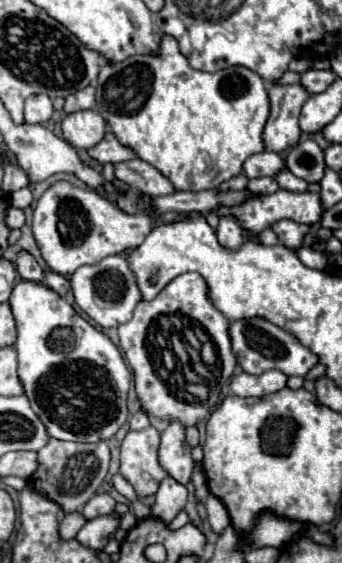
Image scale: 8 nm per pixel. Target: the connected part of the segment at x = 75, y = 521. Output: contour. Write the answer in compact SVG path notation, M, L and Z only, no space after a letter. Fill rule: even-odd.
M79 511L67 513L67 517L63 519L61 529L59 529L59 531L61 531L61 537L63 537L63 539L73 539L85 523L87 523L87 519L83 517L83 513L79 513Z

